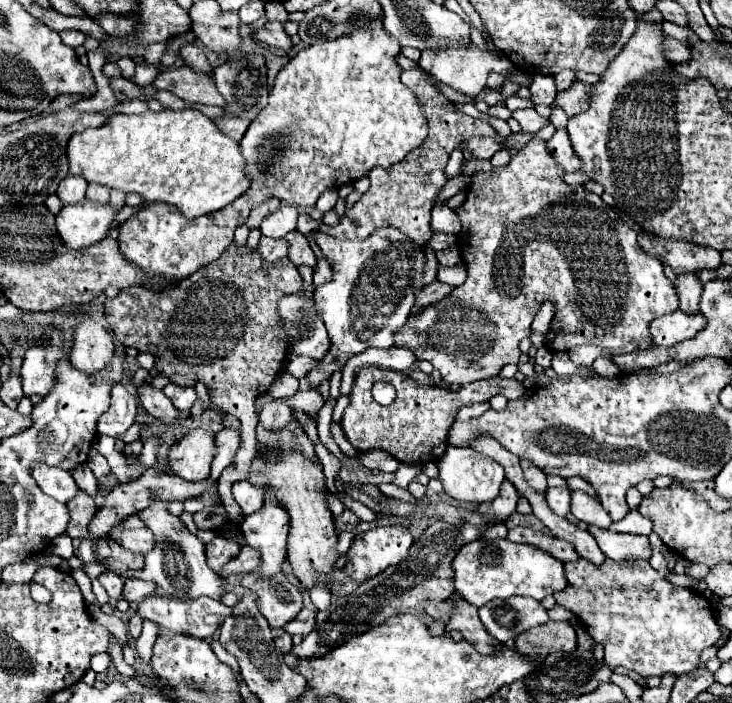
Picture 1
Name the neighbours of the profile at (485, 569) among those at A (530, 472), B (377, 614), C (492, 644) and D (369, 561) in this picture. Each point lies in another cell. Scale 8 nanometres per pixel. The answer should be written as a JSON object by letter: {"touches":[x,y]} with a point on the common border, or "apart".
{"A":"apart","B":{"touches":[453,559]},"C":{"touches":[465,600]},"D":"apart"}

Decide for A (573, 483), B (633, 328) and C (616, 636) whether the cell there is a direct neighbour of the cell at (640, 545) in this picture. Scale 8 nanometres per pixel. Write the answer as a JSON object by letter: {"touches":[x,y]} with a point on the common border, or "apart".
{"A":"apart","B":"apart","C":{"touches":[626,562]}}

